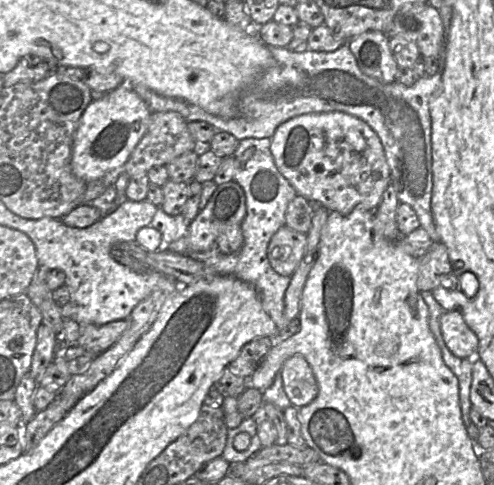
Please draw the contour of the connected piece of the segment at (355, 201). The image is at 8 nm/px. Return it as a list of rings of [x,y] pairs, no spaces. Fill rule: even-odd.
[[[335,111],[326,113],[303,114],[282,123],[277,127],[274,135],[271,138],[270,151],[277,169],[293,186],[297,195],[303,196],[312,204],[323,206],[329,212],[335,211],[341,215],[346,216],[350,214],[355,208],[366,211],[374,211],[380,204],[383,193],[390,184],[390,171],[385,159],[383,146],[378,135],[363,120],[343,112]]]

